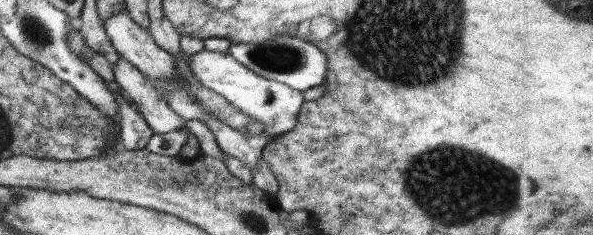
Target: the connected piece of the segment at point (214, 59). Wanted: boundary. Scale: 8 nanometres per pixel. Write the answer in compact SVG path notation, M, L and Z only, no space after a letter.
M200 50L189 55L187 64L191 76L202 87L221 95L230 105L250 119L259 121L263 127L262 132L267 137L286 133L294 127L298 112L304 103L301 92L246 70L246 67L224 52Z

